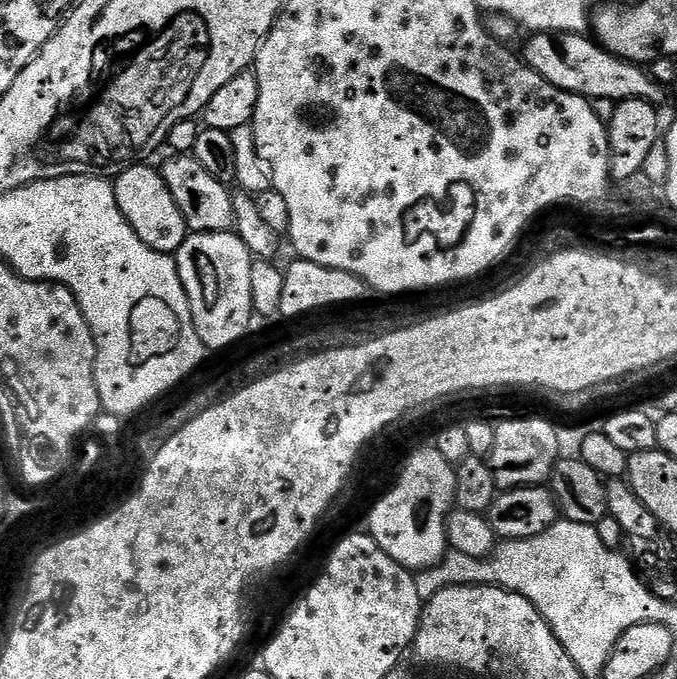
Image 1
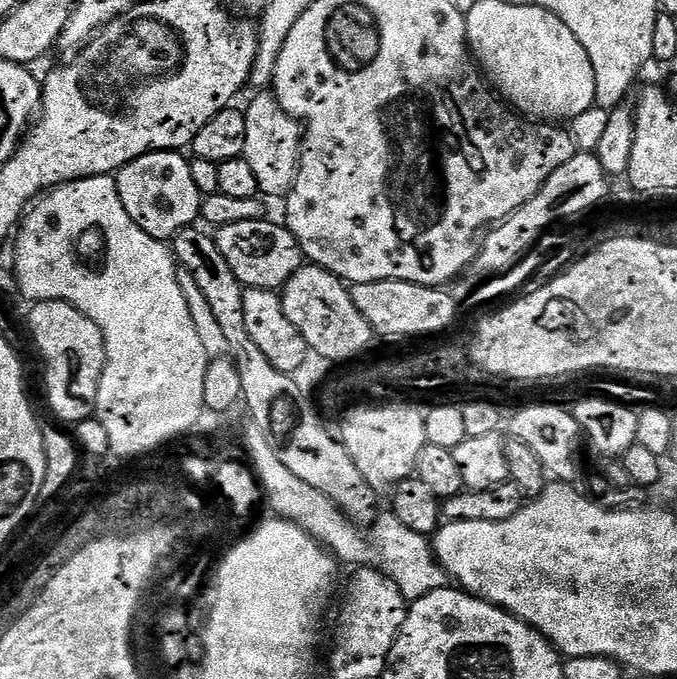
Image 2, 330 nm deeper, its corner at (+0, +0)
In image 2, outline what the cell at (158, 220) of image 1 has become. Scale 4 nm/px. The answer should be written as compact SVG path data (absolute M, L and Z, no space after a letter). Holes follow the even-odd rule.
M150 150L115 173L126 214L130 214L130 218L156 240L171 241L183 228L193 227L201 219L202 195L194 184L189 157L185 156L176 150Z

